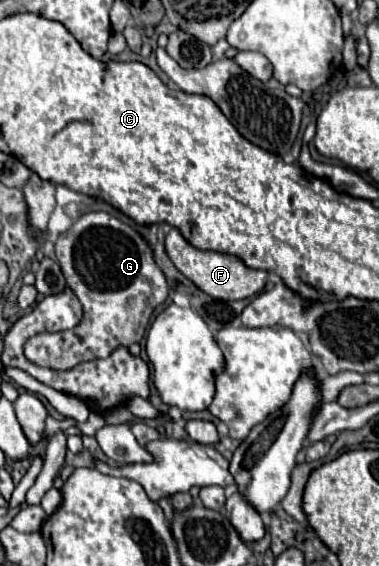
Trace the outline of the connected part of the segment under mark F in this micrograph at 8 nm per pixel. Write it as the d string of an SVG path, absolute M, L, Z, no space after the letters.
M172 228L166 234L166 252L168 252L170 260L174 262L174 266L188 280L192 280L202 292L206 292L208 296L212 296L216 300L242 300L242 298L250 298L250 296L262 292L262 288L266 284L266 278L268 278L268 272L248 268L238 256L194 248L176 228Z

